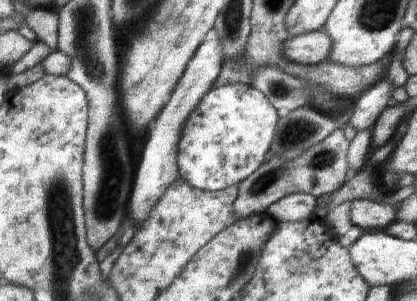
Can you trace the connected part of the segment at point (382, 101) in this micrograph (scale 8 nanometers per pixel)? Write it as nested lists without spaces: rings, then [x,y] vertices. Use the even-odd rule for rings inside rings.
[[[382,78],[354,100],[354,113],[346,124],[354,127],[356,132],[370,130],[377,122],[378,116],[386,111],[392,94],[392,84],[388,78]]]

